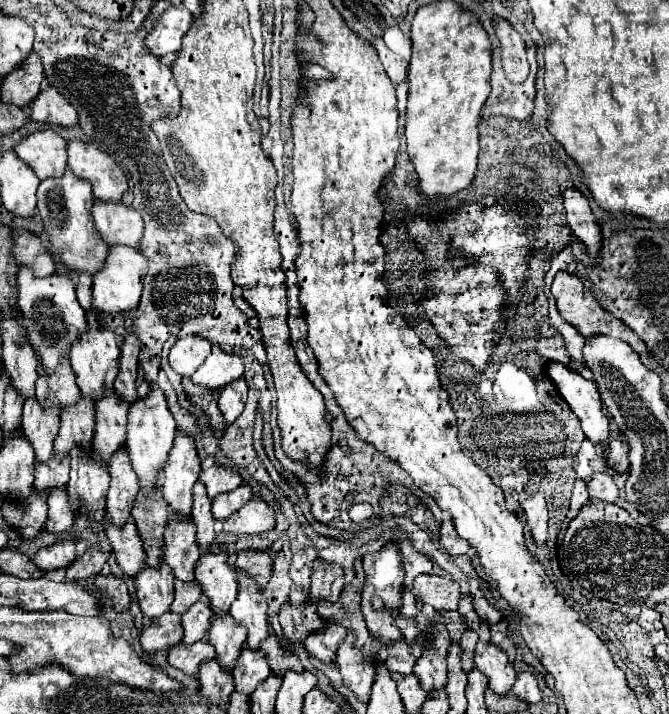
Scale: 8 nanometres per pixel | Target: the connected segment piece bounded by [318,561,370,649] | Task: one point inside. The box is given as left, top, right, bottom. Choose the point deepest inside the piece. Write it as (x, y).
(346, 612)

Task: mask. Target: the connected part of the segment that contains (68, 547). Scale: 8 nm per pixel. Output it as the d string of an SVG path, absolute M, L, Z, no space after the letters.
M76 541L56 543L50 549L42 549L36 553L34 563L40 571L58 571L66 569L76 559Z

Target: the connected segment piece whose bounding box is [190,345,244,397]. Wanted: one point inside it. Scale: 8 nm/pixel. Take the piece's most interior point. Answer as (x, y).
(219, 369)

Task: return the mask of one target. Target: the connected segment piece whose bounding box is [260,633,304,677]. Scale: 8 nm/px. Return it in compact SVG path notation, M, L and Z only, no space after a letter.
M270 633L270 637L266 641L262 641L260 651L266 655L272 673L278 673L278 677L284 677L286 671L294 671L294 673L304 671L298 657L292 655L286 647L282 647L274 633Z

